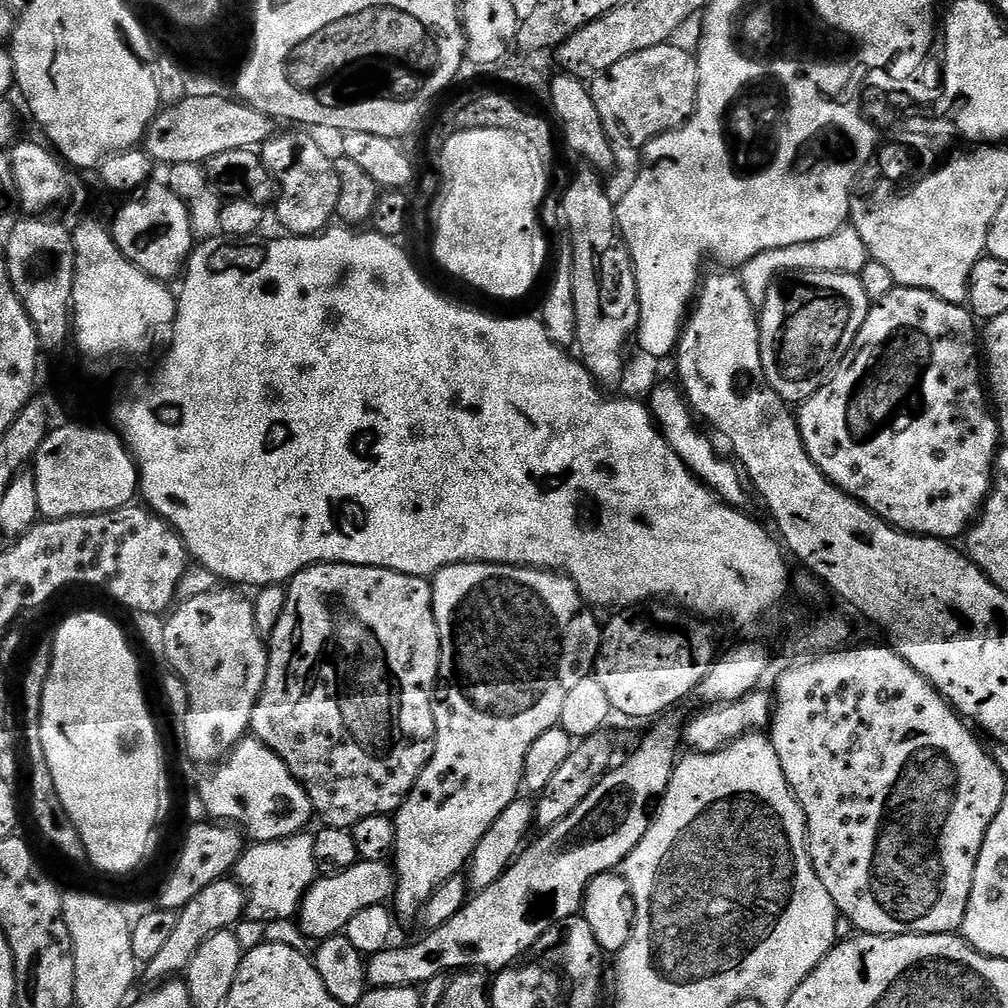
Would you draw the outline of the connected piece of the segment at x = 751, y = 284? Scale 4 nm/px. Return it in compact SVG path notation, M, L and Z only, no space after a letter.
M845 226L830 238L822 238L818 242L806 242L798 246L786 246L778 250L766 250L752 260L748 260L739 269L738 275L750 302L762 306L770 294L770 290L777 283L776 276L785 274L799 274L802 272L841 272L842 274L857 275L869 262L866 242L862 242L862 234L854 226Z

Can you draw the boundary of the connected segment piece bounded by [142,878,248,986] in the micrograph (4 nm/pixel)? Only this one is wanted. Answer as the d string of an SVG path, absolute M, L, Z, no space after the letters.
M225 878L206 886L202 894L197 894L186 902L186 906L179 909L174 934L164 943L164 947L155 958L143 965L142 976L149 980L149 985L159 986L169 978L176 978L187 969L188 964L194 958L194 954L216 932L227 932L235 929L236 923L246 916L248 897L244 895L243 888L236 883L235 879Z

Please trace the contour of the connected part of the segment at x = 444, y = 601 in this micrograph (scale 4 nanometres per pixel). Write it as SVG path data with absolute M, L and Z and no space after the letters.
M451 564L431 577L430 583L434 622L438 622L440 635L440 678L436 691L432 693L436 753L430 758L430 762L426 762L418 782L412 787L400 809L394 813L396 826L394 871L397 879L394 908L401 917L402 915L415 917L434 894L434 890L438 890L438 886L446 882L446 878L459 876L465 871L466 865L471 861L472 851L478 846L478 842L482 842L482 834L486 834L486 830L494 826L498 814L502 814L502 810L506 810L506 806L510 806L510 802L514 802L521 795L526 754L530 754L530 746L534 746L536 739L546 734L546 730L559 725L562 706L566 703L570 690L574 690L574 686L578 686L582 678L593 675L602 639L602 624L601 621L596 621L597 613L593 611L588 601L582 598L575 582L558 572L543 568L525 568L519 564Z

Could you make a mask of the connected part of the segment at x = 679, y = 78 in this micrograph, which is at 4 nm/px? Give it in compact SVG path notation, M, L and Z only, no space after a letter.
M676 42L650 46L650 50L638 50L638 54L630 54L630 58L622 58L622 62L614 62L610 70L591 81L594 106L598 106L598 118L602 118L602 126L607 130L613 141L629 144L636 150L643 149L654 138L682 127L696 110L698 98L698 66L695 55L684 48L679 48Z

